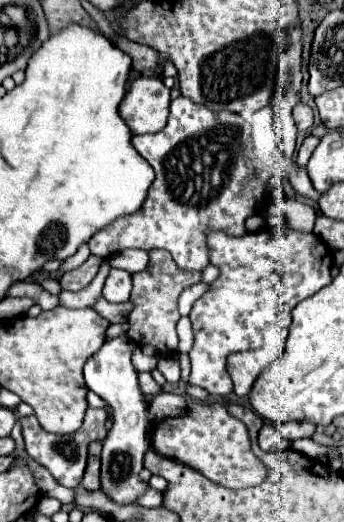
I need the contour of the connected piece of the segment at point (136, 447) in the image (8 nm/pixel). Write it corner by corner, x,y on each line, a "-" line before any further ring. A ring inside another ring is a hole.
116,337
106,341
98,353
94,353
84,365
84,379
88,389
100,395
112,409
112,429
102,442
100,489
120,505
134,505
150,485
140,479
144,467
144,455
150,449
150,421
148,401
138,385
138,373
130,363
130,355
136,343
128,337

